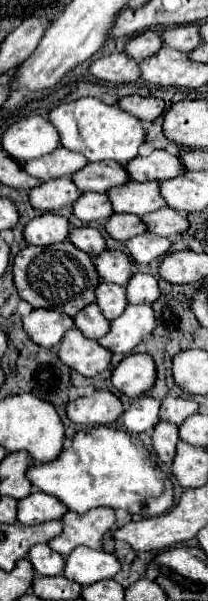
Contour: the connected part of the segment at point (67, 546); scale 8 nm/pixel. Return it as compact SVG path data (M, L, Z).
M97 507L83 515L69 511L61 521L63 521L63 533L51 539L47 545L67 557L79 545L87 545L91 549L103 549L103 535L115 523L115 509Z

